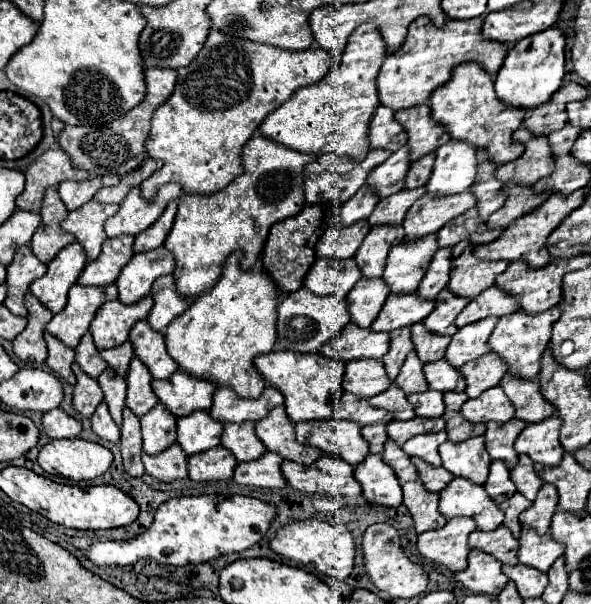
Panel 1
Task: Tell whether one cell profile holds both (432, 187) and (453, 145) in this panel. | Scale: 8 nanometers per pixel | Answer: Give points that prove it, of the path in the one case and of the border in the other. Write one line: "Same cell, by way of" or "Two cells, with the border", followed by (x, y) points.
Same cell, by way of (444, 184), (459, 172)

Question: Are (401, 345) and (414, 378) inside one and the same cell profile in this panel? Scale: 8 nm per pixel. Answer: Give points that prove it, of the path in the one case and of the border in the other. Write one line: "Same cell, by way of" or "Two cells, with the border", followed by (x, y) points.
Two cells, with the border (394, 381), (398, 377), (401, 367), (404, 365), (404, 362), (406, 361), (408, 354), (413, 349), (415, 349)

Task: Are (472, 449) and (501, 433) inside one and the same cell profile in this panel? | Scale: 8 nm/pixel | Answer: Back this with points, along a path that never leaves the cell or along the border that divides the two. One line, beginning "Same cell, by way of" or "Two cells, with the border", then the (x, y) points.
Two cells, with the border (484, 435), (485, 449), (488, 451), (489, 457), (493, 459)

